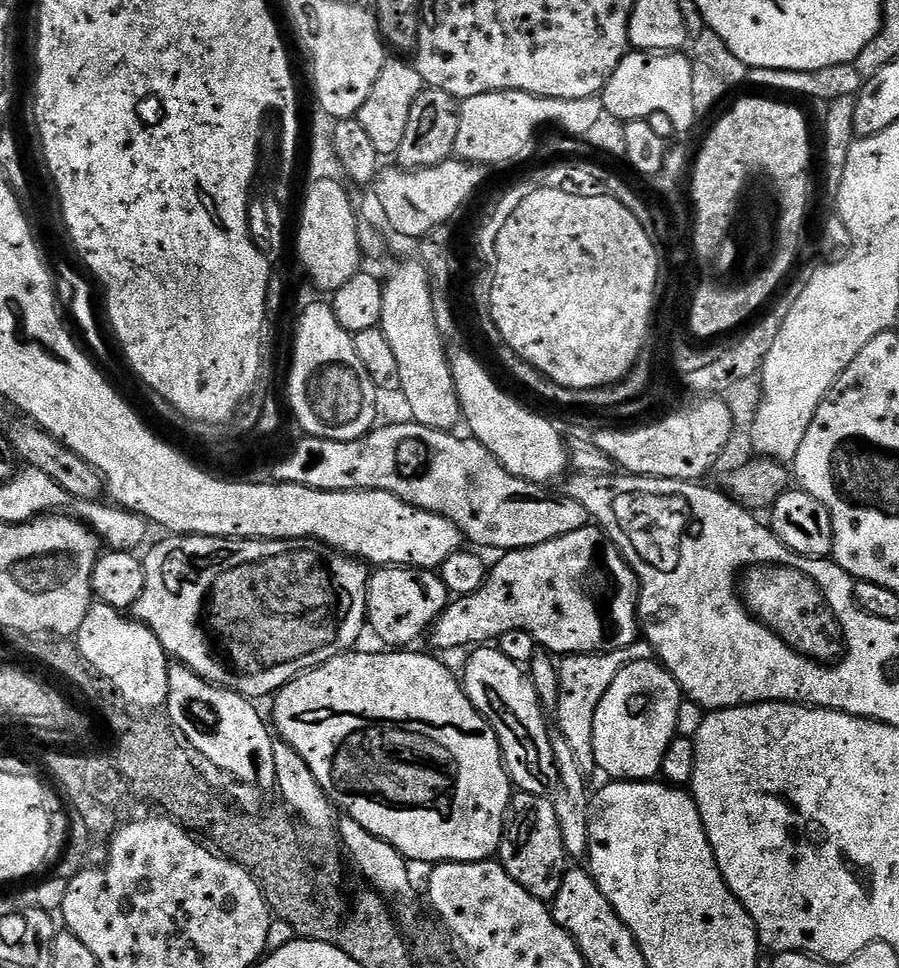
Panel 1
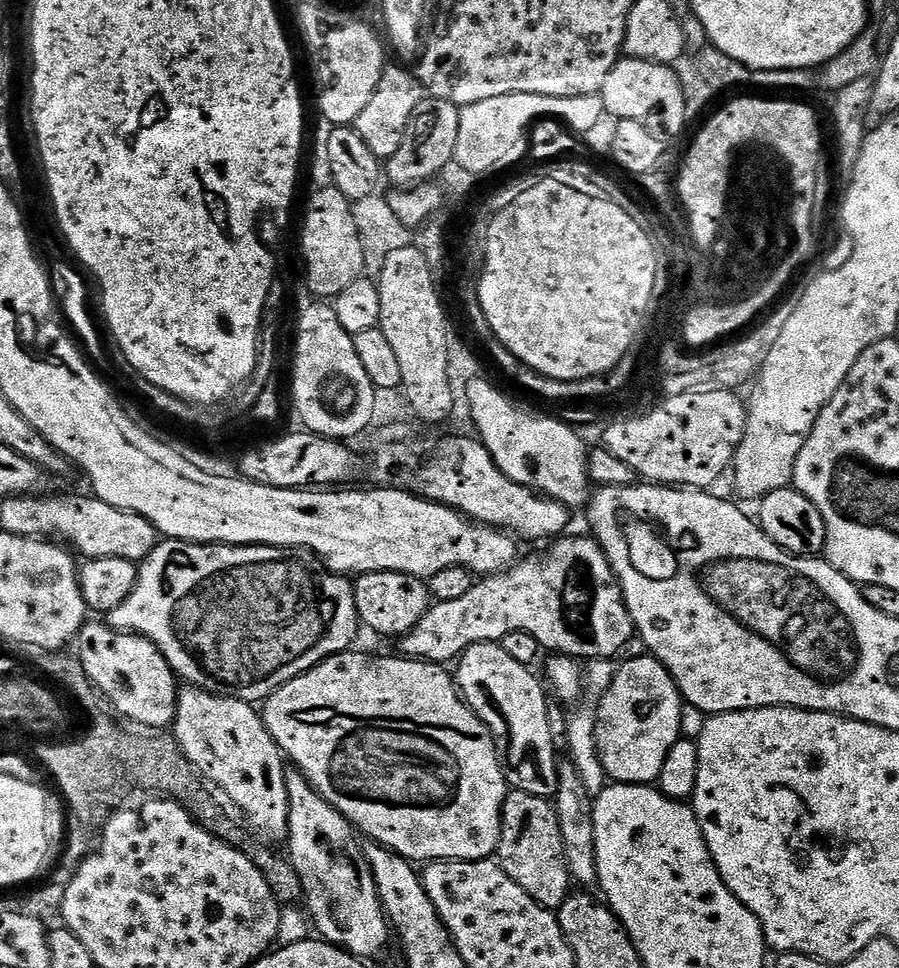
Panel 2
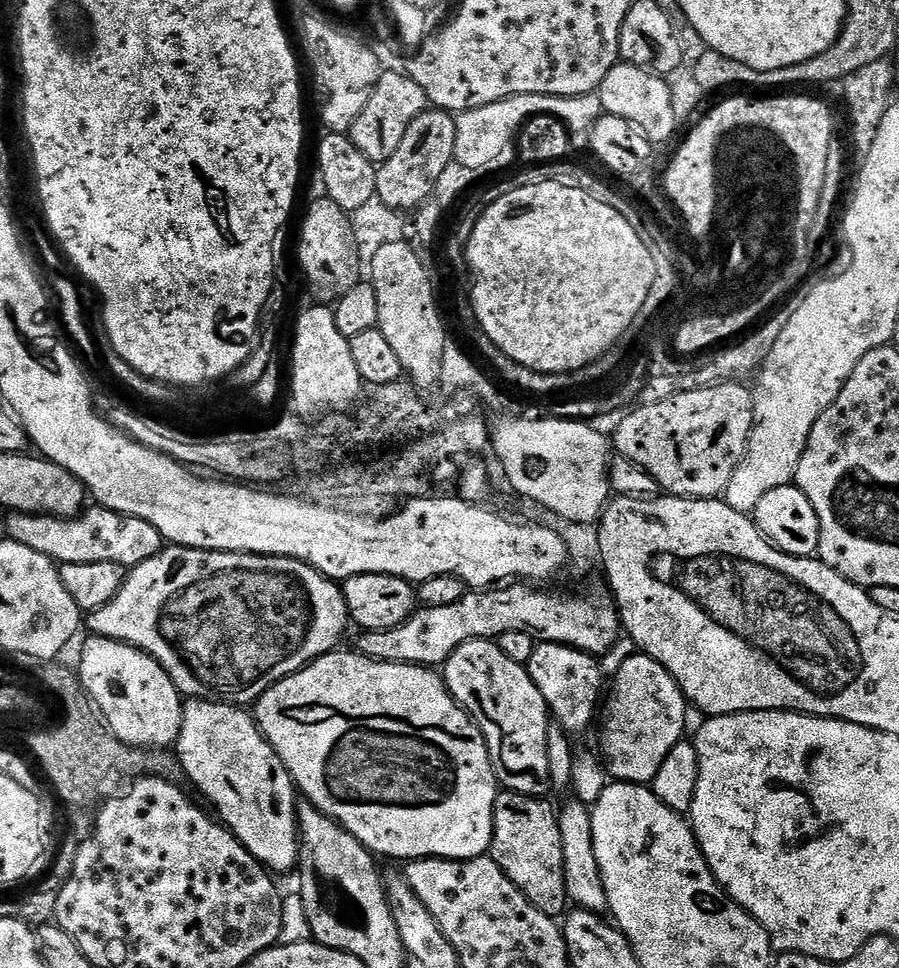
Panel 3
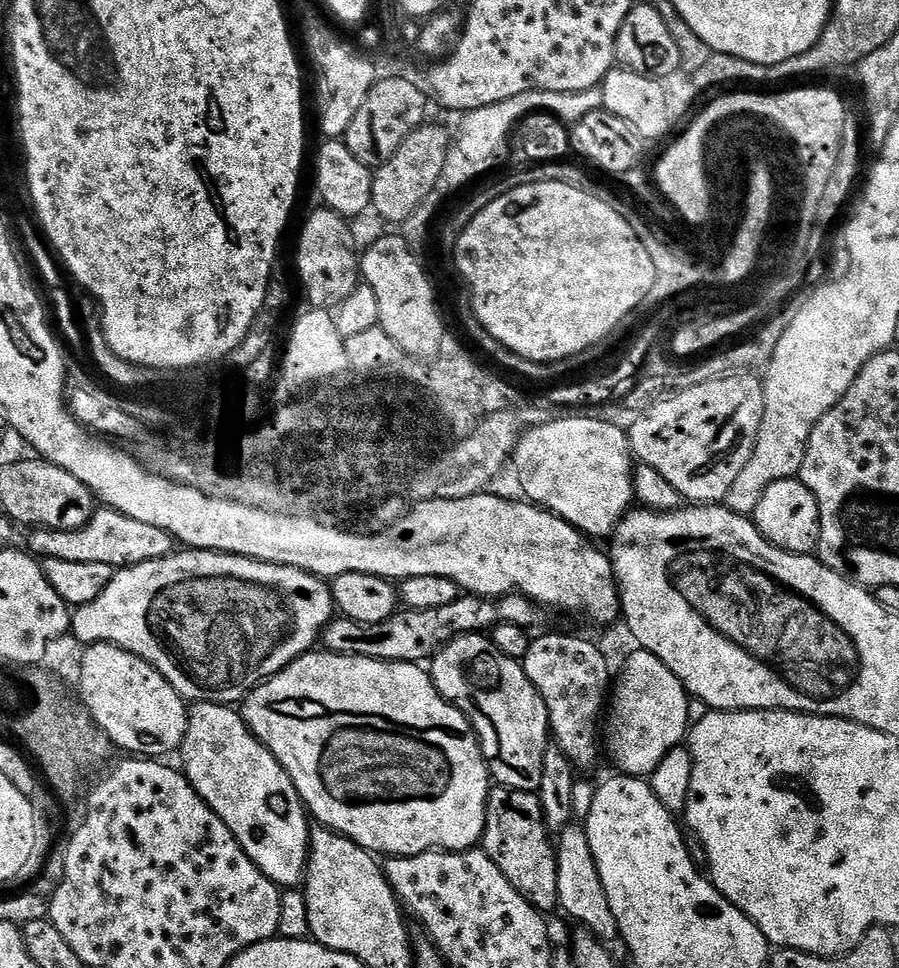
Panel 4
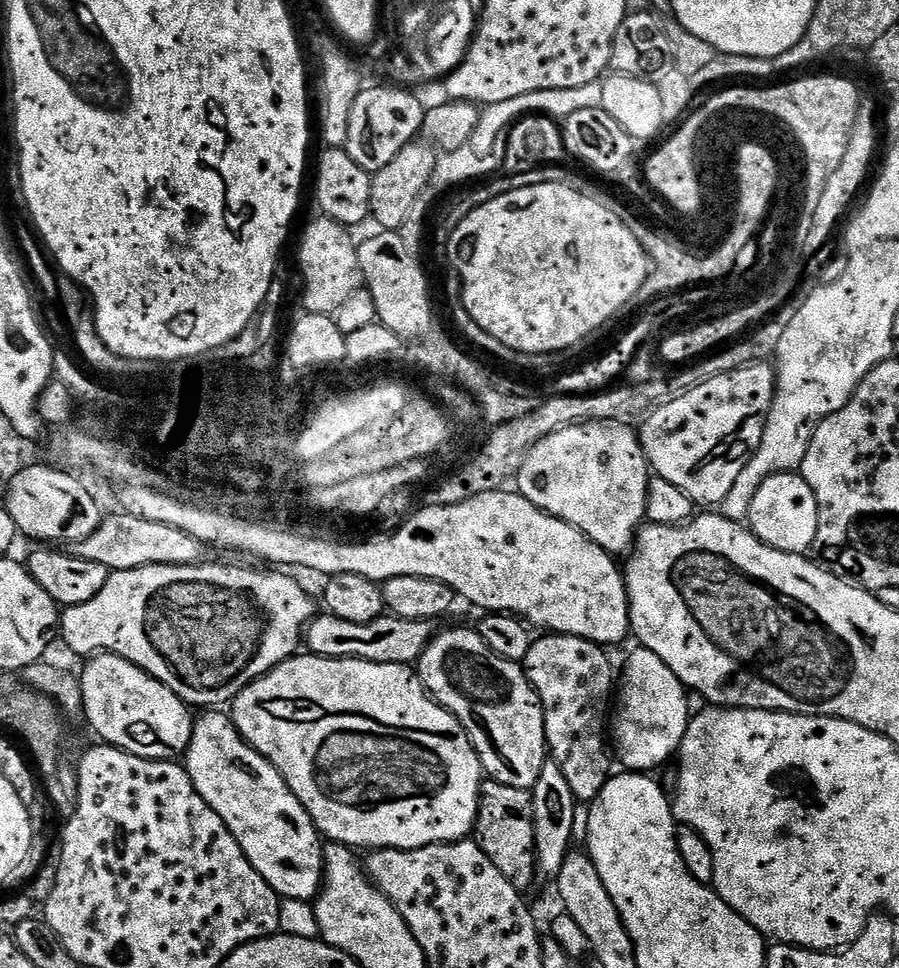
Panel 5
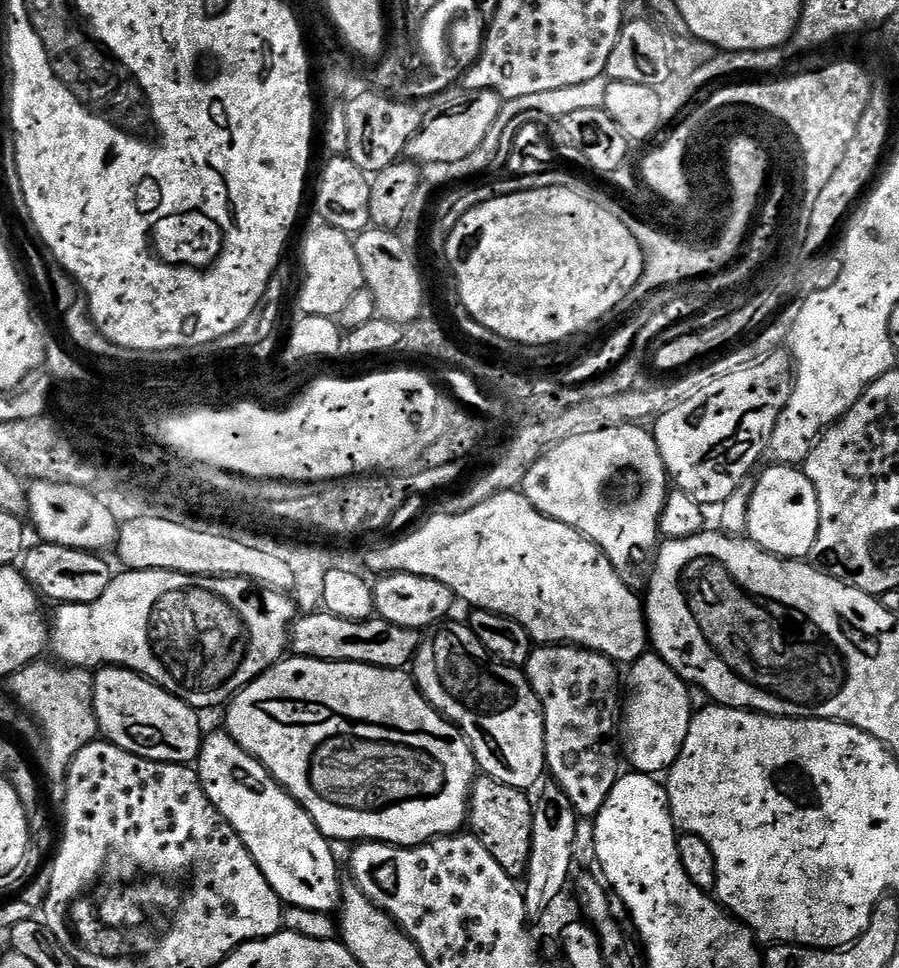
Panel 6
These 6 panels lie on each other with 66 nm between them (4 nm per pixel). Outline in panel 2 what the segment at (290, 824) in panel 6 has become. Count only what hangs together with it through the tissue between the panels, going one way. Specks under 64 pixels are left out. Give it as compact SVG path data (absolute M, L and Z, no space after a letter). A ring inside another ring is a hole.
M181 687L176 694L174 735L190 763L209 781L212 779L244 811L254 831L261 832L268 840L283 841L288 835L288 795L284 777L286 760L266 730L263 715L252 708L255 707L247 700L235 700L232 696L208 692L205 688Z

